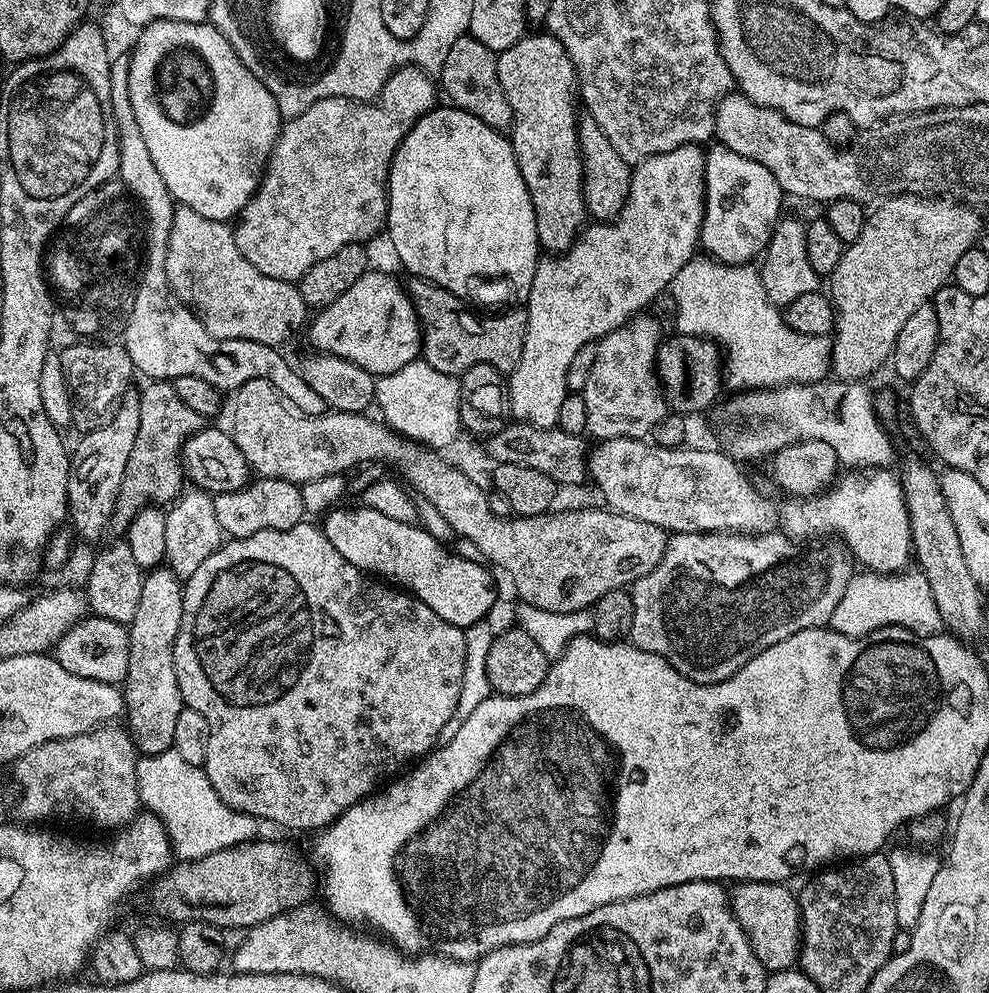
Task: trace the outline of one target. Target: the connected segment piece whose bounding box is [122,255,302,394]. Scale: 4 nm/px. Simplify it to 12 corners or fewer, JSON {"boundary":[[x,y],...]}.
{"boundary":[[151,261],[124,324],[139,375],[224,394],[301,383],[279,347],[214,338]]}

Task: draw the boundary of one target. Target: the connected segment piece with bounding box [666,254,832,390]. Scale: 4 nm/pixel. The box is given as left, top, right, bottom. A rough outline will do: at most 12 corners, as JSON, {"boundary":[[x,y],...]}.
{"boundary":[[693,255],[675,331],[720,345],[732,390],[825,379],[828,336],[790,330],[759,267]]}

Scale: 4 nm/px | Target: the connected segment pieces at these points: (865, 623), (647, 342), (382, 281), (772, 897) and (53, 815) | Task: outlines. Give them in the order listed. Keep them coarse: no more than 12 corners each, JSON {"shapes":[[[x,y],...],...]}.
{"shapes":[[[919,570],[853,573],[829,625],[937,635],[941,614]],[[640,314],[601,336],[582,393],[597,441],[644,438],[669,415]],[[364,272],[311,317],[317,353],[374,378],[422,352],[408,289]],[[741,881],[730,907],[765,973],[800,959],[799,899]],[[109,722],[14,761],[25,821],[119,830],[138,753]]]}

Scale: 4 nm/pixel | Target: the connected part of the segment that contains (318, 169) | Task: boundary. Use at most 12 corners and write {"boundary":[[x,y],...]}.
{"boundary":[[423,67],[285,119],[234,224],[275,280],[385,231]]}

